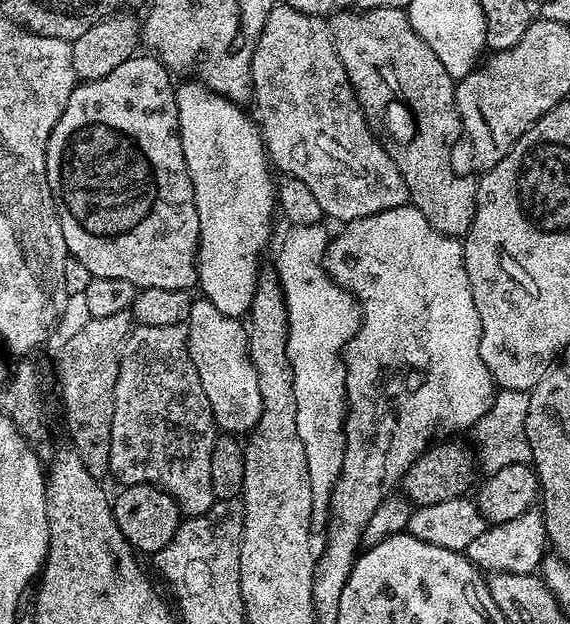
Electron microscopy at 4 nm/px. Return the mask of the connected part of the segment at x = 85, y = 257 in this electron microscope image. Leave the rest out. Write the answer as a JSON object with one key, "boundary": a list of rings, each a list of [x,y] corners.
{"boundary":[[[137,54],[131,56],[122,66],[117,66],[106,74],[106,78],[85,80],[77,83],[70,94],[70,102],[66,102],[66,110],[62,110],[62,118],[54,126],[46,146],[46,174],[50,182],[52,197],[56,203],[56,213],[62,226],[62,238],[68,247],[68,255],[86,266],[86,270],[94,278],[122,278],[135,284],[137,289],[157,288],[158,290],[188,290],[197,283],[196,252],[200,248],[200,223],[198,210],[194,202],[194,186],[190,182],[190,174],[186,166],[186,158],[182,154],[182,138],[178,126],[178,106],[176,105],[176,88],[172,80],[173,73],[155,55]]]}

